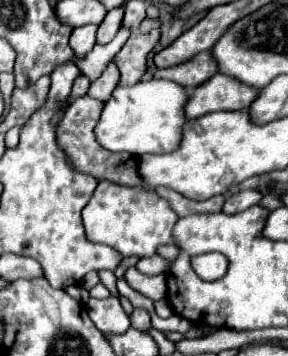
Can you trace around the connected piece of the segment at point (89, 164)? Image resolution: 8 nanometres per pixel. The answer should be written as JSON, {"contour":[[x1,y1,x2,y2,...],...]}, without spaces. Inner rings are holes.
{"contour":[[88,95,77,98,71,106,65,111,63,120,59,124,57,130,57,138,59,144,63,146,69,162,81,170,81,172,89,172,91,176,95,176,97,180,111,180,123,186,143,186,143,178,139,174,139,162,129,162,131,154,129,152,121,152,121,154,113,154,109,150,105,150,97,138,95,138,95,126,99,122,101,110,103,110,103,102,91,98]]}

